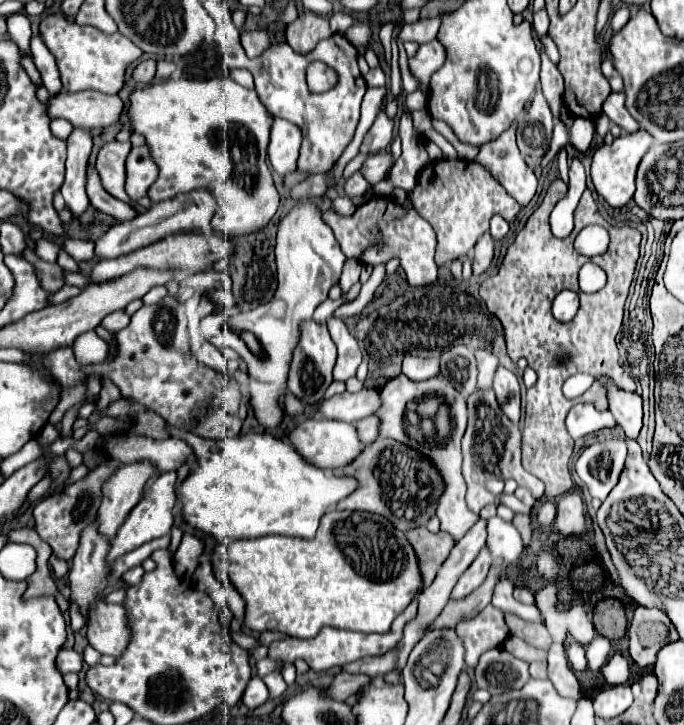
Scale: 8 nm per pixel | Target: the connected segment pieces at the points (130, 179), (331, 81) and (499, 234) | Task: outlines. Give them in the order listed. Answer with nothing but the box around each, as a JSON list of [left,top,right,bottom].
[[125,147,157,201],[307,61,337,93],[489,215,509,241]]

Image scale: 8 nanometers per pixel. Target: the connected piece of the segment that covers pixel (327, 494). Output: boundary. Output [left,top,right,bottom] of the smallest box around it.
[167,423,357,542]

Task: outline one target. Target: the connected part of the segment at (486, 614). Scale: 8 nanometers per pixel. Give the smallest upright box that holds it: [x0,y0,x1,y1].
[455,605,509,667]

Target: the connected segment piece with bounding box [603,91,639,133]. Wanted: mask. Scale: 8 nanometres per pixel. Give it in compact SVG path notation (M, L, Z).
M611 91L609 93L609 97L603 103L603 113L627 133L633 133L639 129L639 123L625 109L625 93L623 91L619 91L619 93Z

